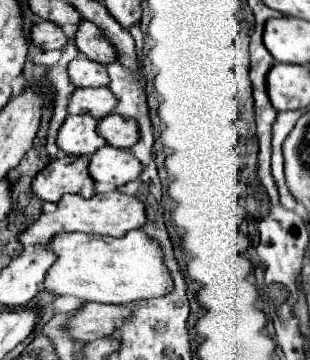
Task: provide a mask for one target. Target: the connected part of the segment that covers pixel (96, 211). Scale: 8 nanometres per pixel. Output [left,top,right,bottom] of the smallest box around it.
[20,189,146,247]

